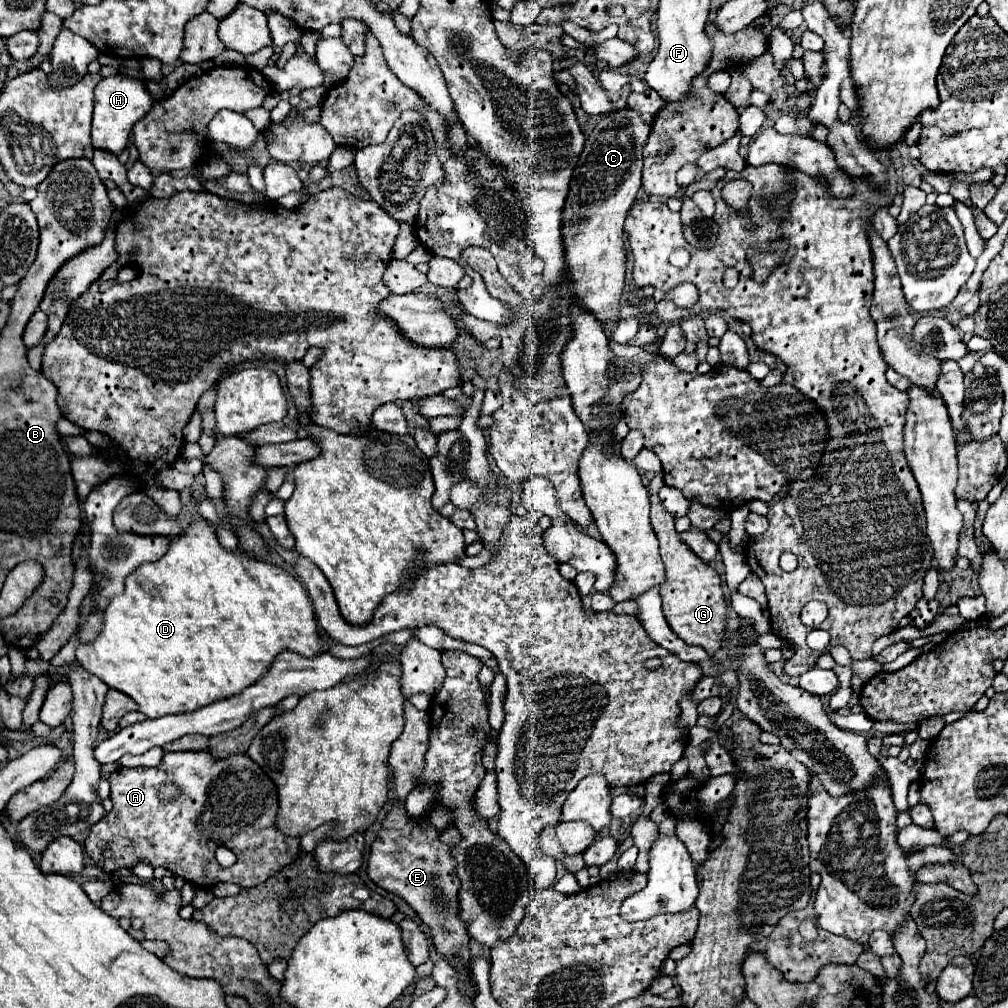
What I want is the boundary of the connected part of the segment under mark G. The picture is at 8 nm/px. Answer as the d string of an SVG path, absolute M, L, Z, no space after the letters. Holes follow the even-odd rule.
M652 499L650 521L660 541L660 555L666 569L664 583L658 587L666 621L684 643L700 645L708 653L714 653L722 643L722 633L726 631L726 601L720 587L720 577L710 565L698 559L698 555L694 555L694 551L690 551L688 545L682 543L680 533L674 529L672 513L668 513L658 499ZM670 561L676 561L676 563L670 563Z

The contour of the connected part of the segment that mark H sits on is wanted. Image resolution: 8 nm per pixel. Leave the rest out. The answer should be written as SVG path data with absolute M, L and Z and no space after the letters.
M116 73L102 79L94 91L94 121L92 121L92 145L96 149L106 149L120 153L128 145L128 137L136 121L140 121L154 105L152 95L146 89L146 83L138 77Z

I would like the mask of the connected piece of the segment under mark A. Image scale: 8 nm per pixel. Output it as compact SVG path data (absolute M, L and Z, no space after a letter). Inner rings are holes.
M188 751L188 753L166 753L158 767L146 769L118 769L110 775L110 799L114 803L112 811L98 821L90 835L84 841L86 853L98 863L104 853L104 861L100 869L104 873L114 873L120 867L134 867L136 861L146 859L154 867L164 865L174 875L182 879L212 887L220 881L236 883L240 887L254 887L264 883L272 871L280 871L284 865L292 863L292 859L300 851L300 837L284 835L276 827L278 817L278 791L274 781L248 757L248 755L230 755L226 759L214 759L208 751ZM166 783L174 783L178 795L174 799L160 799L160 787ZM218 845L224 845L236 853L236 863L228 869L220 867L214 859L214 851Z

